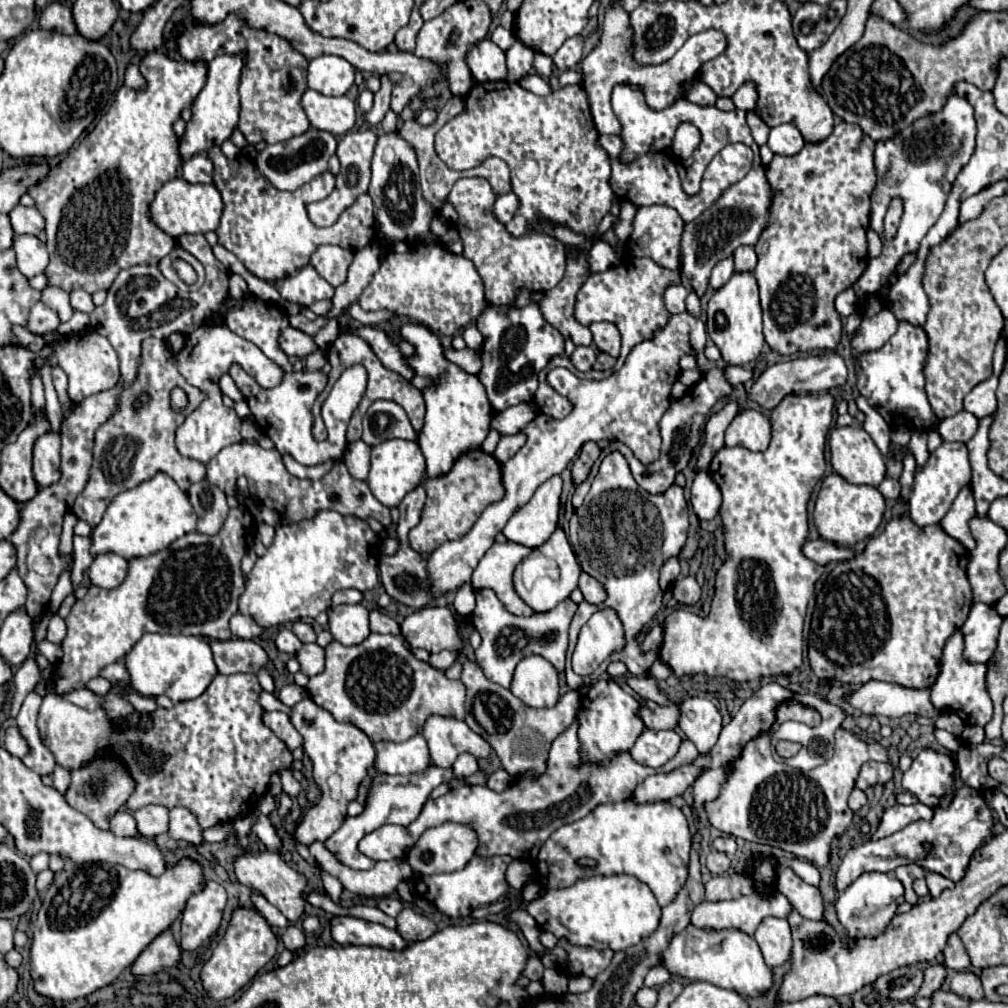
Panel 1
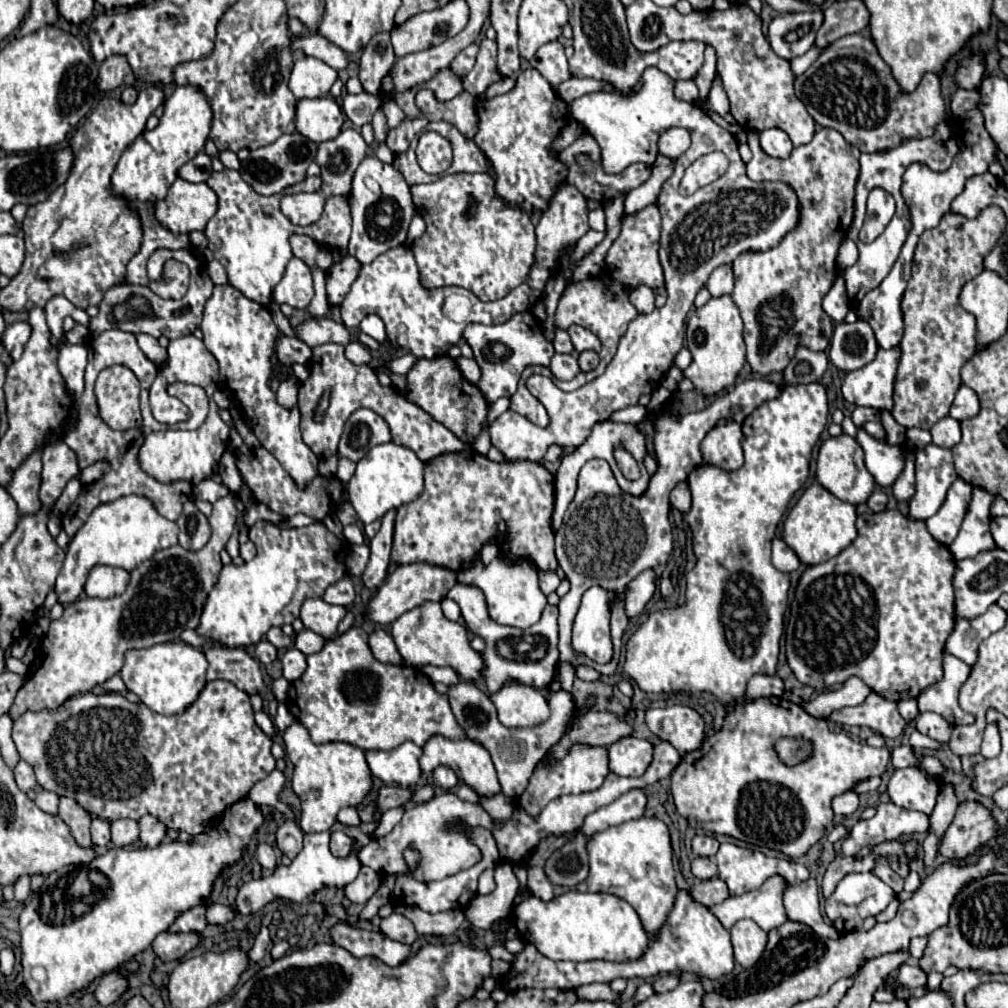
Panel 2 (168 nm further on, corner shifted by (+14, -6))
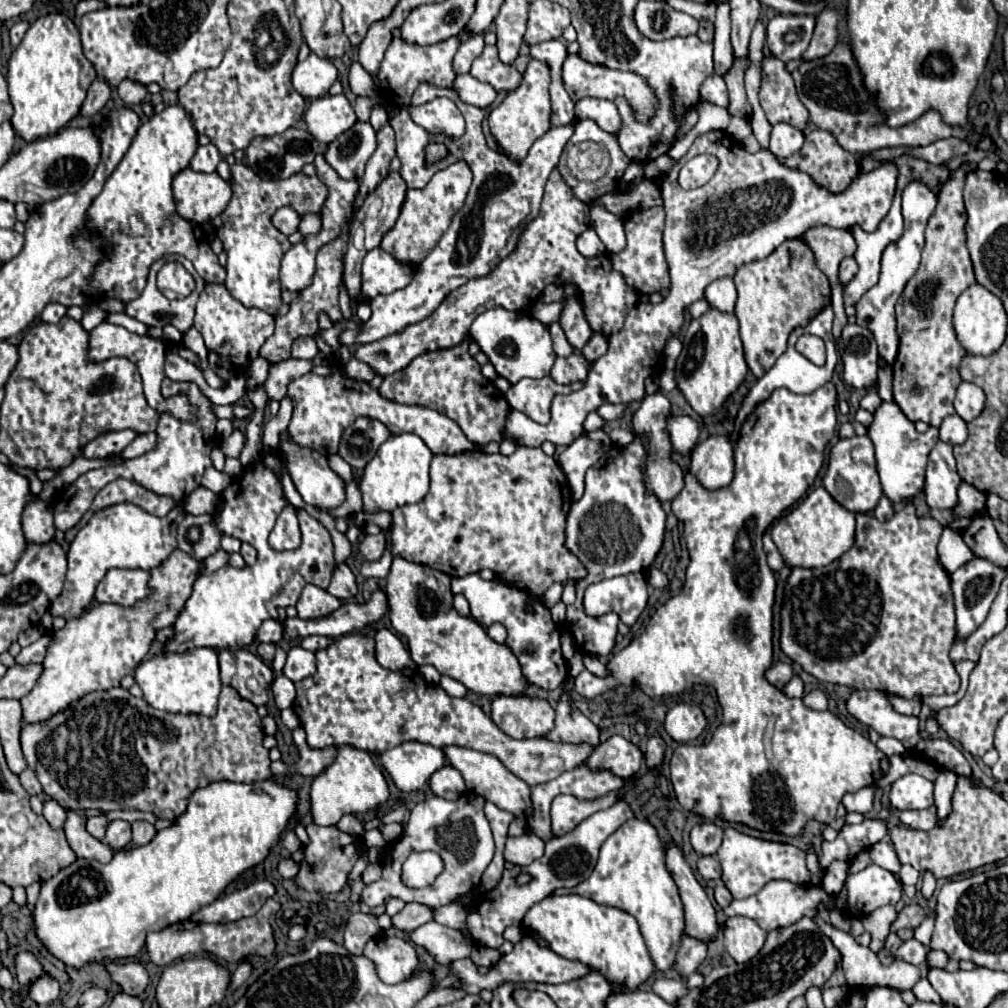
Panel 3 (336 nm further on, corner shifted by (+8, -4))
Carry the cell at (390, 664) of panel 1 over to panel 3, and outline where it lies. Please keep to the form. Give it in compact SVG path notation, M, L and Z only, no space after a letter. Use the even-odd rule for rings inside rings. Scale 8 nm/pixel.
M347 633L335 639L333 645L327 649L321 649L317 655L317 671L315 675L301 679L295 683L297 697L293 703L293 711L297 713L305 733L307 743L313 749L323 749L331 745L351 745L369 753L383 753L391 747L397 747L405 741L419 741L429 743L433 747L445 747L445 745L459 745L469 747L475 751L491 753L501 759L501 763L519 779L523 779L527 785L539 785L547 783L561 773L573 769L575 765L581 765L587 761L587 757L593 751L591 743L555 743L545 737L539 739L513 739L505 735L489 715L483 713L479 705L473 705L471 701L457 699L447 695L439 685L431 685L423 679L423 675L417 669L403 669L403 671L391 671L377 663L375 657L375 641L373 637L361 635L361 633Z

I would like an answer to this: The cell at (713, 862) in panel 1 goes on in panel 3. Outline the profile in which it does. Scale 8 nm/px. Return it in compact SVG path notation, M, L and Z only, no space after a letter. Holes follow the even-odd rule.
M699 857L697 871L705 881L719 881L721 879L721 865L715 857Z

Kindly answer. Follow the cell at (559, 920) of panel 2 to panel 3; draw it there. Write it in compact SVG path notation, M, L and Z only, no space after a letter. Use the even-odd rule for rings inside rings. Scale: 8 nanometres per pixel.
M549 895L527 911L523 927L541 937L557 955L595 967L613 985L635 989L655 971L637 919L617 907L599 905L581 895Z

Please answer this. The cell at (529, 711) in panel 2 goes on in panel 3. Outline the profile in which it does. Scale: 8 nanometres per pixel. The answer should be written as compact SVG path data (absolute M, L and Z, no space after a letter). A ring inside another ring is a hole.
M499 695L493 699L491 719L513 739L543 737L553 729L555 709L541 697Z

